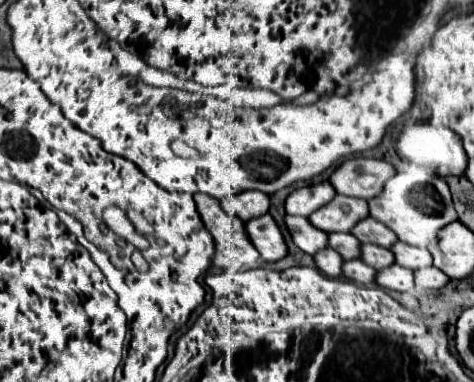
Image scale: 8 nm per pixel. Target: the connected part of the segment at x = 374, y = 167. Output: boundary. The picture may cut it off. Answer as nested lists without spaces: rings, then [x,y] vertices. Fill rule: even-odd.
[[[355,157],[343,161],[329,177],[335,193],[359,199],[373,199],[381,193],[381,187],[387,179],[395,175],[395,169],[387,161]]]

